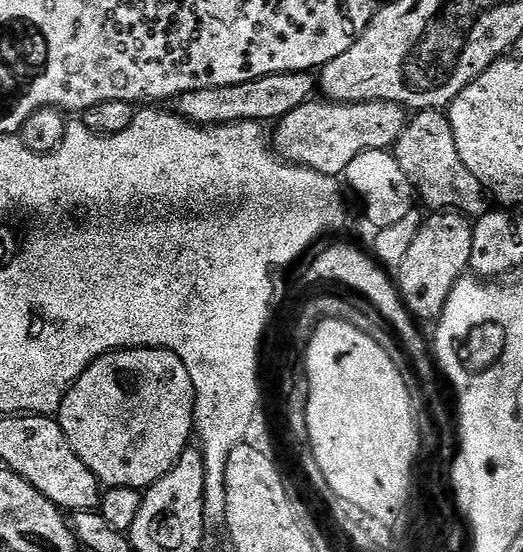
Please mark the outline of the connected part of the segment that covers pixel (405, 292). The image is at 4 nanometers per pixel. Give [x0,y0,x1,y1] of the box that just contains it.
[398,211,473,321]

